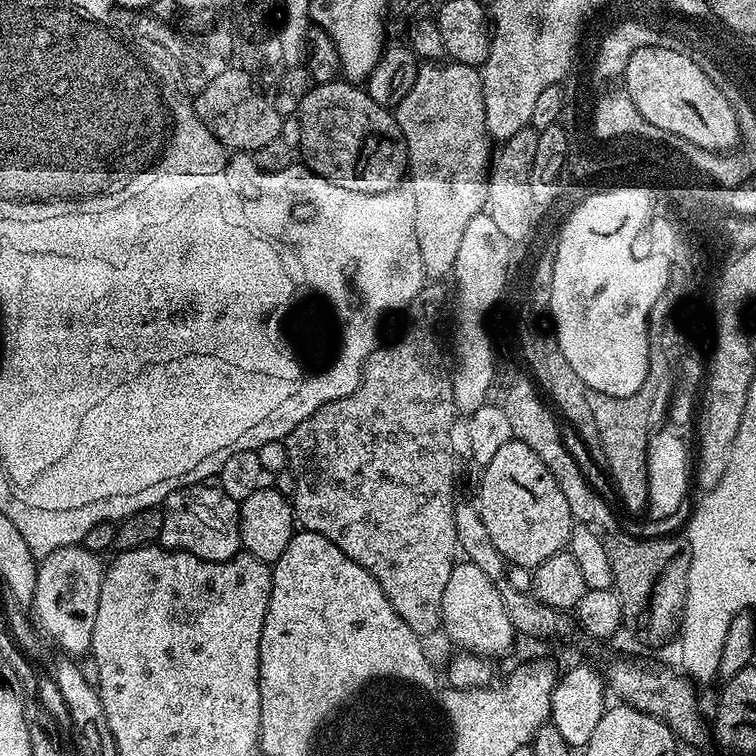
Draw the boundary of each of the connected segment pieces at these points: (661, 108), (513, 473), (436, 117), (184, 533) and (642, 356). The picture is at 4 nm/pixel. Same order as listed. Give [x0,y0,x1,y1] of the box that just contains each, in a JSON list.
[[622,46,736,148],[478,439,574,570],[394,62,490,280],[159,482,241,560],[553,188,664,398]]

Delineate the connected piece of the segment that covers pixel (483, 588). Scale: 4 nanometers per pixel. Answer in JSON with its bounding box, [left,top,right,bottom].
[440,562,518,658]

